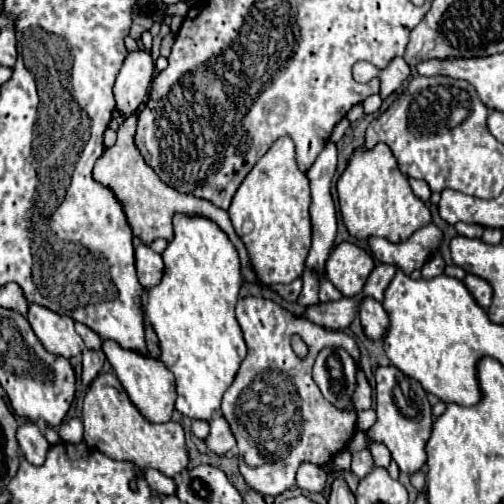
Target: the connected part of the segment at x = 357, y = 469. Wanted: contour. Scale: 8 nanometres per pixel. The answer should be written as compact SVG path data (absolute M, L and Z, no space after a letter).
M362 449L362 451L356 451L352 453L352 473L358 475L360 479L366 477L370 471L374 469L374 459L370 455L368 449Z

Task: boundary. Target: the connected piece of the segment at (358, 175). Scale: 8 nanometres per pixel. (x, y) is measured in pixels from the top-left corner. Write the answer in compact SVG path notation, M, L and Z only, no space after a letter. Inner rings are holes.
M376 143L370 149L354 149L344 173L336 183L336 189L342 221L350 235L356 239L368 239L376 235L392 243L402 243L416 229L430 223L430 211L422 203L422 199L412 193L408 179L402 175L390 147L386 147L384 143Z

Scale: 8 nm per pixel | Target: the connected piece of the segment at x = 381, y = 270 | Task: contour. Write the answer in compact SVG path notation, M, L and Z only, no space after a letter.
M376 265L374 271L370 273L366 285L364 285L364 291L362 295L368 295L368 297L374 297L376 301L382 301L384 299L384 291L388 287L388 283L392 281L396 273L396 267L394 265Z

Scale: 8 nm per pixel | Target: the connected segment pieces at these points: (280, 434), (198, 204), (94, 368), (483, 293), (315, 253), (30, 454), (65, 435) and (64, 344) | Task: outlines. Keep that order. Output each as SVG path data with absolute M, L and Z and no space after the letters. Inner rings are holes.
M244 297L236 305L236 319L242 329L248 355L242 361L234 383L226 389L220 411L230 423L230 431L236 439L238 459L252 471L240 471L248 487L260 495L278 497L284 491L296 487L296 471L302 463L314 463L318 467L328 465L356 433L358 411L370 409L372 387L360 367L360 351L356 341L342 333L318 327L274 301L262 297ZM298 333L308 345L308 355L300 359L292 347L290 337ZM324 347L346 349L358 367L358 387L352 395L350 407L338 409L320 393L312 379L312 365L316 355Z
M130 115L126 117L126 121L120 125L118 129L118 137L116 137L116 143L112 147L106 147L106 151L98 157L96 165L94 165L94 179L106 187L110 187L116 195L116 199L122 203L122 209L126 211L126 219L132 227L132 233L136 237L140 237L146 245L150 245L154 239L162 237L166 241L170 241L174 237L172 233L172 217L174 213L186 213L186 215L204 215L208 219L212 219L214 223L218 223L218 227L230 237L230 241L234 243L234 247L238 249L238 255L240 255L240 263L242 263L242 275L248 279L248 281L254 281L258 283L254 271L250 269L248 265L248 253L246 253L246 247L242 245L242 241L238 239L238 235L234 233L234 227L228 219L228 213L216 205L212 205L210 201L204 201L204 199L198 199L194 195L184 195L184 193L178 193L176 189L168 187L166 183L162 183L158 179L158 175L154 173L152 167L148 167L136 145L134 145L134 131L136 131L136 117Z
M84 349L82 353L82 383L88 387L92 383L92 379L98 375L98 371L102 369L106 361L106 355L102 351L94 351L94 349Z
M466 275L464 285L468 287L468 291L472 293L474 301L476 301L480 307L484 307L484 309L490 307L490 301L492 301L492 287L490 287L484 279L480 279L480 277L476 277L476 275Z
M330 141L322 149L322 153L314 161L314 165L306 171L306 177L310 181L312 247L310 247L310 253L308 253L308 259L306 259L306 271L302 275L304 289L302 289L300 297L298 297L298 305L304 305L304 307L314 305L314 303L320 303L320 299L318 299L318 275L324 273L324 265L326 265L326 259L328 259L328 255L332 251L332 243L334 243L334 237L336 237L336 209L334 209L332 195L330 195L330 181L332 181L334 171L336 171L336 145Z
M26 421L18 427L16 439L20 443L22 453L26 455L26 459L34 465L42 465L46 459L46 451L48 451L48 441L44 439L44 435L40 433L40 429L36 427L36 423Z
M78 417L68 419L68 421L62 423L60 429L58 429L60 439L62 439L62 441L70 441L70 443L82 441L82 433L84 433L84 431L82 431L82 421L80 421Z
M32 303L28 311L28 321L46 351L66 359L82 353L84 343L74 331L74 321L70 317L62 317L42 305Z

